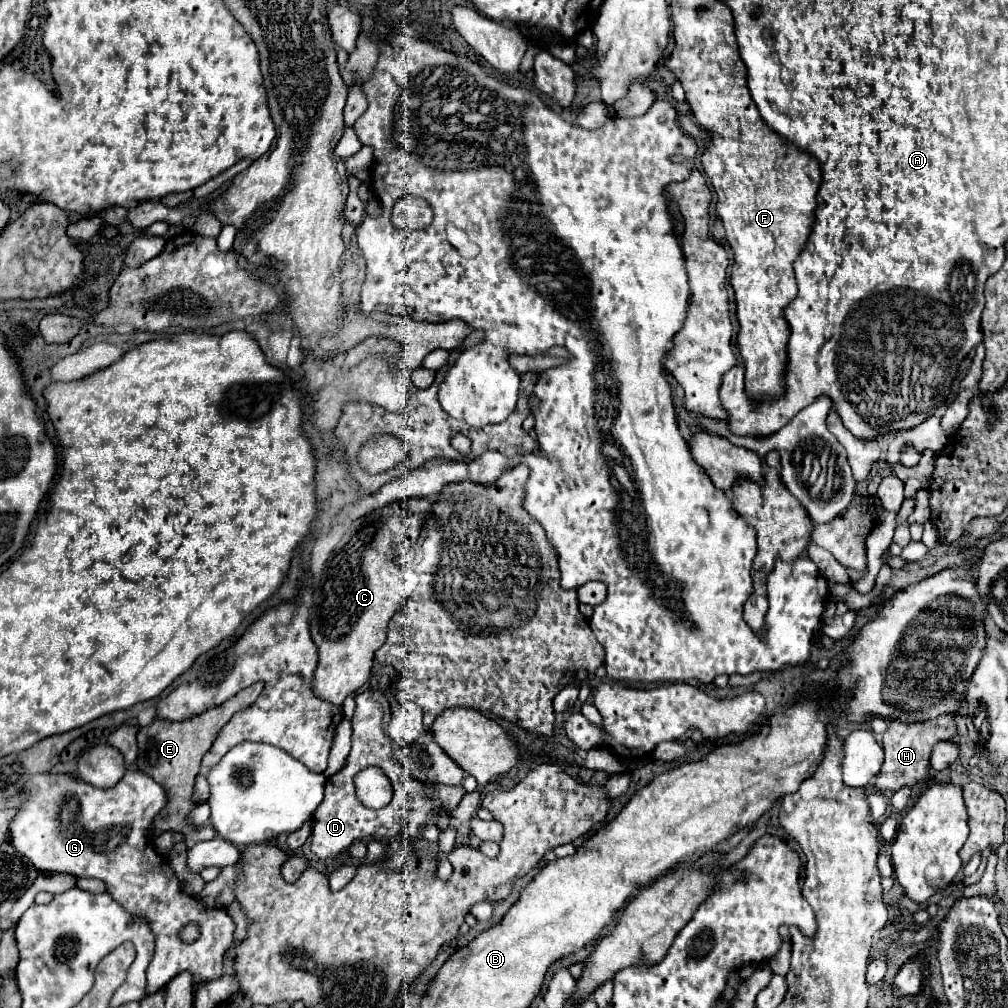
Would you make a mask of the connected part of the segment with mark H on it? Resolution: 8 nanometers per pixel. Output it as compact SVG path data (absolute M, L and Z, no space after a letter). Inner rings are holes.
M938 716L936 720L928 722L916 722L916 724L904 724L904 722L888 722L888 730L882 736L884 742L884 764L880 774L876 776L876 788L880 792L890 790L896 792L902 786L916 786L926 778L928 764L930 764L930 752L932 746L940 740L948 740L956 734L954 716Z

